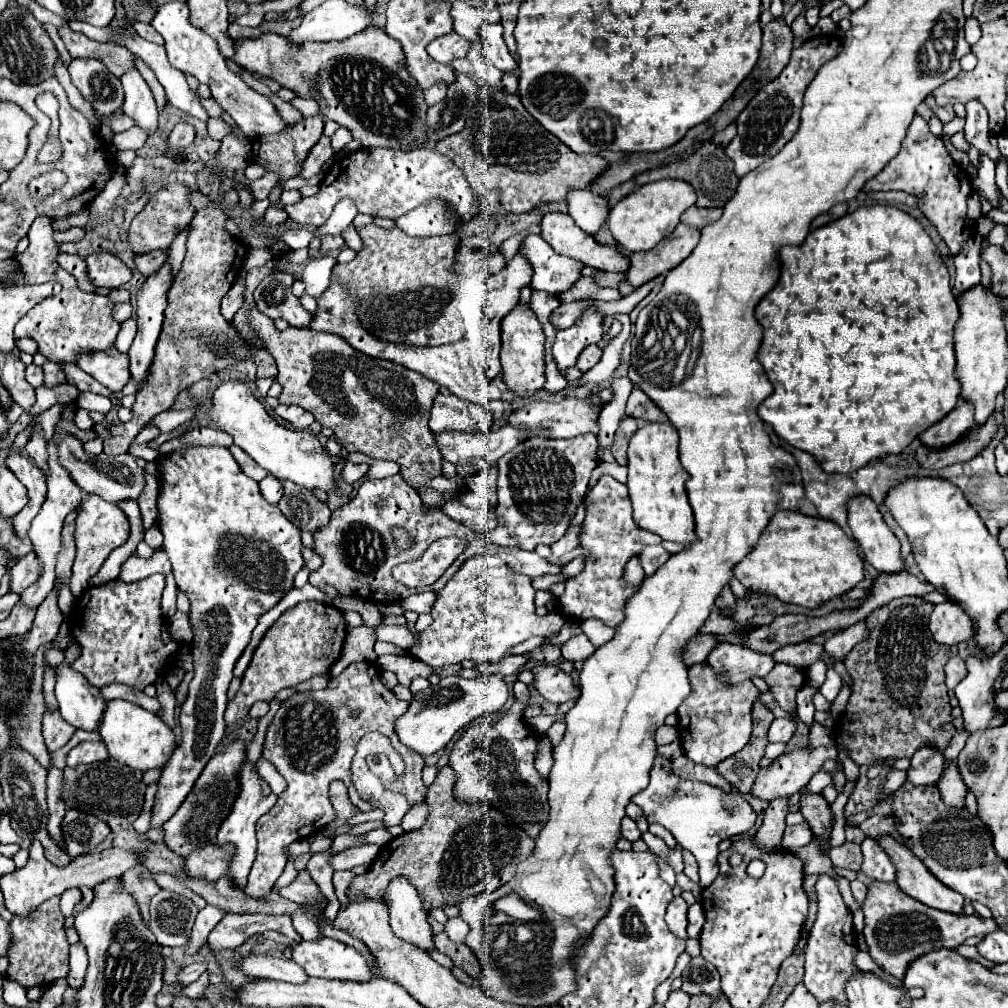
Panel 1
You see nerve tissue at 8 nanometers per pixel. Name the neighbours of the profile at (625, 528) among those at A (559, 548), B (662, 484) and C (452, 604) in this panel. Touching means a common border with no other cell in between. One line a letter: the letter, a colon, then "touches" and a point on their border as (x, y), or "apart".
A: touches (579, 536)
B: touches (633, 518)
C: touches (563, 615)

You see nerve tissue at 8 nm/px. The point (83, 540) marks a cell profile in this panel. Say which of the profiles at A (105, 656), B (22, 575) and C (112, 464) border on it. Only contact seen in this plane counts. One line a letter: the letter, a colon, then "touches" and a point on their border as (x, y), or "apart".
A: touches (82, 592)
B: apart
C: touches (101, 498)

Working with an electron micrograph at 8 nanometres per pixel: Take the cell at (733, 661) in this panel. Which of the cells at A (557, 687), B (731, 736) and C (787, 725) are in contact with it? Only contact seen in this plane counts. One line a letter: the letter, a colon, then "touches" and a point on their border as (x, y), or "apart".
A: apart
B: touches (720, 679)
C: apart

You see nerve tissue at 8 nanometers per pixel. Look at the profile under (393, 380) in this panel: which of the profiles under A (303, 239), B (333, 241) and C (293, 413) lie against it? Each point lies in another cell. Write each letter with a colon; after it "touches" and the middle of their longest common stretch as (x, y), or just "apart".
A: apart
B: apart
C: touches (301, 407)

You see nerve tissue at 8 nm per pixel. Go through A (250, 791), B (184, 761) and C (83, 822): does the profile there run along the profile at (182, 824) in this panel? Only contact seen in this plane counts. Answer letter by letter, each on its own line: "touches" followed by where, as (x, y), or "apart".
A: touches (234, 799)
B: touches (191, 788)
C: apart

